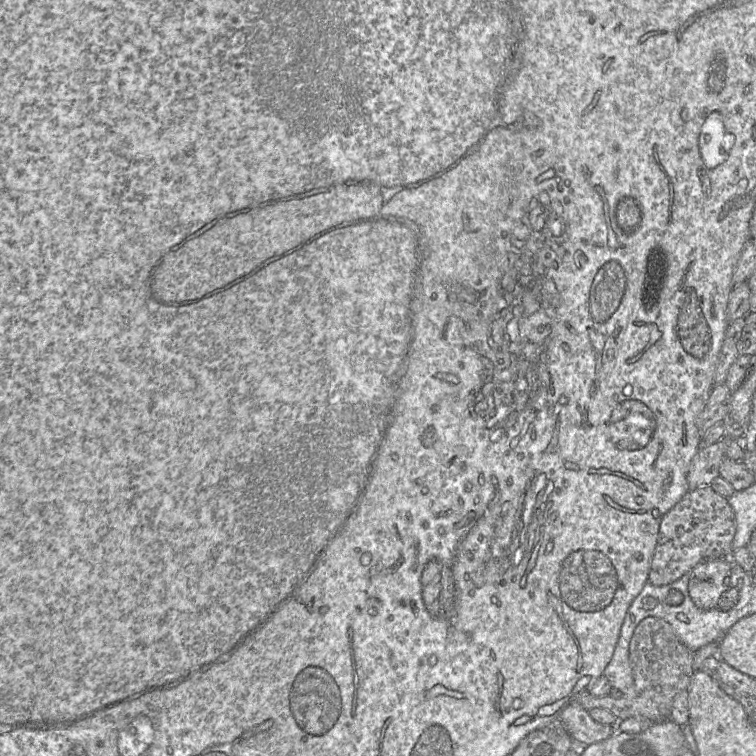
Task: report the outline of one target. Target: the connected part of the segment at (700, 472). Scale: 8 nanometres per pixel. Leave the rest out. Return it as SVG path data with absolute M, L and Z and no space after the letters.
M727 438L714 444L702 444L693 457L687 481L690 490L710 485L719 476L719 469L726 457Z

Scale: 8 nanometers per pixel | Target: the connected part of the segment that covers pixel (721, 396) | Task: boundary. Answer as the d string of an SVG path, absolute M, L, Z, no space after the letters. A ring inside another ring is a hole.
M725 383L713 387L704 409L696 418L696 426L702 443L709 429L716 423L723 422L731 397L732 392Z

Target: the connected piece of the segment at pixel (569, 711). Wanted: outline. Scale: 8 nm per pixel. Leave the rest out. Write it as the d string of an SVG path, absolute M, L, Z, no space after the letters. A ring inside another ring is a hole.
M575 701L570 702L561 710L559 719L572 740L578 740L587 745L605 741L616 728L616 726L595 721L588 711Z

